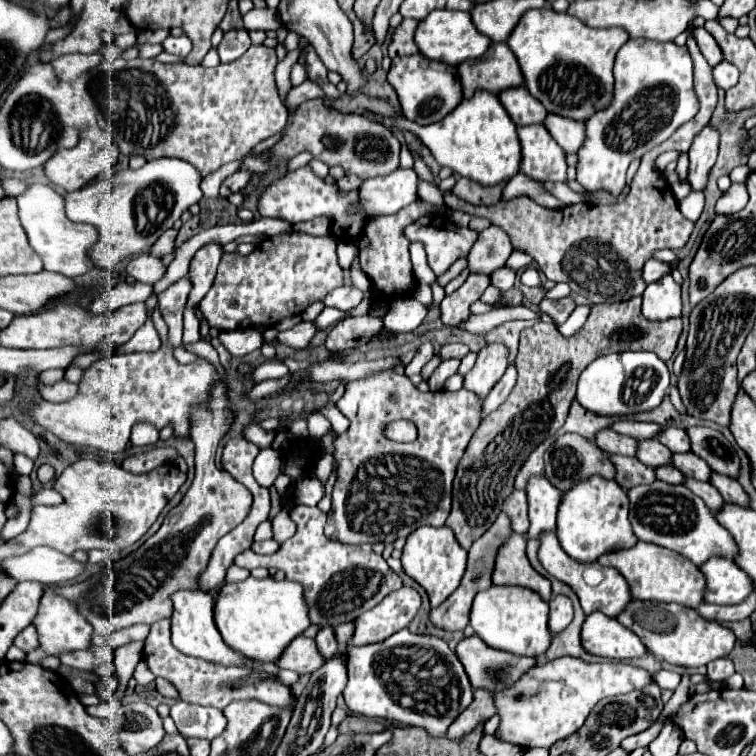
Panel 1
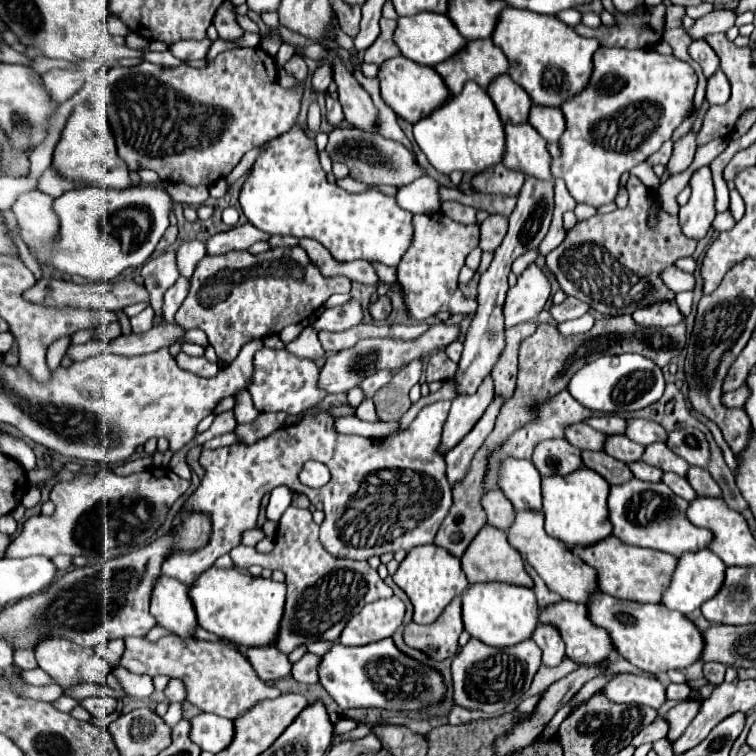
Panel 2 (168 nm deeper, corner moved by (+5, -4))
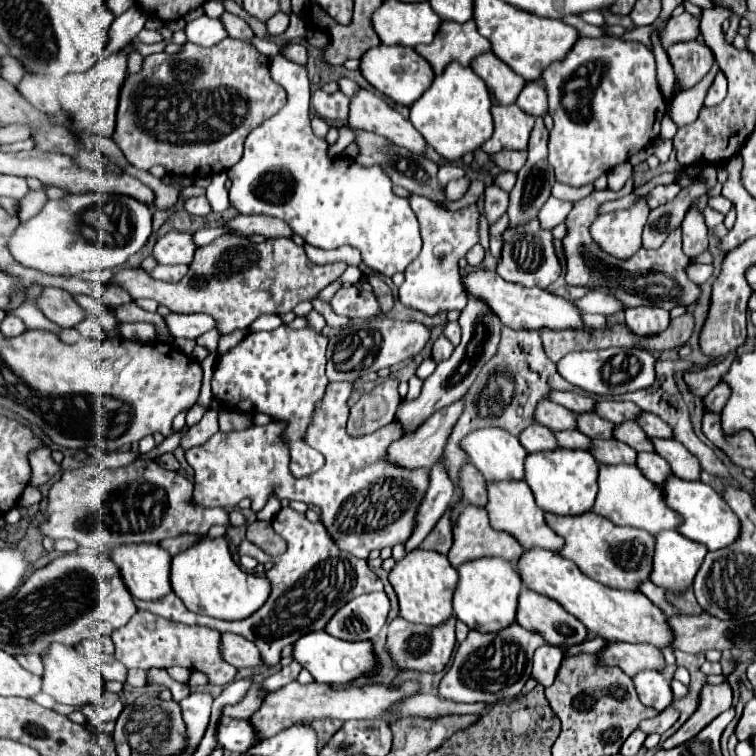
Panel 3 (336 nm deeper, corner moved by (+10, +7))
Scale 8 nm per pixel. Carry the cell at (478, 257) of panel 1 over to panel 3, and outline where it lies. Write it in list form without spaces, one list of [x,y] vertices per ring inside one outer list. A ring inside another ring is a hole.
[[[490,185],[484,193],[484,215],[488,223],[498,221],[506,213],[506,207],[508,207],[508,193],[496,185]]]

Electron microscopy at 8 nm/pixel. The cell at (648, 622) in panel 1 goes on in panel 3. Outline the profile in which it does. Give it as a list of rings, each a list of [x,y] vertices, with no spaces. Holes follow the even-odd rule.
[[[544,549],[526,551],[518,561],[518,573],[528,589],[560,601],[568,613],[584,621],[592,635],[598,635],[606,641],[650,643],[658,649],[672,645],[668,617],[640,591],[620,591],[606,587],[594,579],[588,579],[572,561]]]

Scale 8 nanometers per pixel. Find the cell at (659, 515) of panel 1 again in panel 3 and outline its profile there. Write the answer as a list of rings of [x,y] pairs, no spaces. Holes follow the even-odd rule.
[[[600,465],[598,475],[598,495],[594,503],[594,513],[610,519],[614,525],[628,525],[636,529],[644,529],[650,535],[658,535],[666,529],[678,529],[680,521],[684,521],[676,511],[668,509],[664,503],[662,489],[648,481],[644,473],[636,465]]]

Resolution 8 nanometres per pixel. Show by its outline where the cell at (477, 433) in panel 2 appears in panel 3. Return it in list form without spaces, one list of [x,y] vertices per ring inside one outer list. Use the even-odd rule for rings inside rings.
[[[436,463],[430,469],[430,487],[420,505],[420,511],[416,517],[416,529],[412,537],[406,541],[406,551],[416,549],[424,541],[424,537],[440,519],[440,515],[446,511],[448,503],[452,501],[452,495],[454,495],[454,483],[450,475],[444,473],[444,469],[440,469],[440,465]]]

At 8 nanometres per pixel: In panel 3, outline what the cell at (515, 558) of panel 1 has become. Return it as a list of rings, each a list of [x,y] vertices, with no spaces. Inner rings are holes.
[[[460,503],[454,509],[452,519],[454,519],[454,545],[448,551],[448,559],[450,559],[452,567],[460,567],[466,561],[474,561],[474,559],[482,559],[482,557],[500,557],[504,561],[516,563],[520,559],[520,555],[524,553],[522,545],[512,535],[502,533],[502,531],[494,531],[490,527],[488,513],[486,513],[484,507]]]

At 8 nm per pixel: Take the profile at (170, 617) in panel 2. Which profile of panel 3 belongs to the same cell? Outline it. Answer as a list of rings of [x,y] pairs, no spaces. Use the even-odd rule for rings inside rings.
[[[132,543],[132,545],[118,545],[110,549],[102,549],[106,557],[112,557],[112,561],[120,567],[120,573],[124,577],[124,583],[128,591],[140,599],[140,601],[158,601],[172,593],[170,585],[170,561],[172,557],[158,547],[156,543]]]

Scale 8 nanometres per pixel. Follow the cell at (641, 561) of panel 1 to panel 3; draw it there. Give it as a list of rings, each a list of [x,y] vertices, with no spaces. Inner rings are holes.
[[[592,511],[574,517],[560,517],[552,513],[546,513],[544,517],[546,523],[566,539],[566,545],[560,551],[560,555],[574,561],[590,579],[604,583],[606,587],[628,591],[638,591],[640,583],[650,579],[656,543],[656,539],[650,533],[644,533],[634,527],[616,527],[612,521]]]

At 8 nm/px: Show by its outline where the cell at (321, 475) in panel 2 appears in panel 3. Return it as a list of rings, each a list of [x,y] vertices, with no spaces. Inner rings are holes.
[[[286,325],[274,329],[274,331],[258,331],[246,335],[234,349],[230,349],[224,357],[218,359],[216,371],[212,377],[212,393],[220,401],[222,407],[242,411],[242,413],[268,413],[276,421],[288,421],[288,429],[284,437],[288,437],[290,445],[290,471],[294,477],[306,477],[316,473],[324,465],[322,453],[312,449],[310,445],[302,443],[302,435],[310,423],[310,415],[314,411],[316,401],[322,399],[324,389],[328,385],[328,377],[324,373],[326,365],[326,345],[328,339],[322,333],[316,333],[312,329],[288,329]]]

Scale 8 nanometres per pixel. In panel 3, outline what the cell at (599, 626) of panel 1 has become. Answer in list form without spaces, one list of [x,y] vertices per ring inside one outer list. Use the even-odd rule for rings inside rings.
[[[524,587],[518,599],[516,623],[524,629],[540,633],[552,645],[578,645],[588,637],[588,629],[576,617],[572,617],[558,601],[532,593]]]

